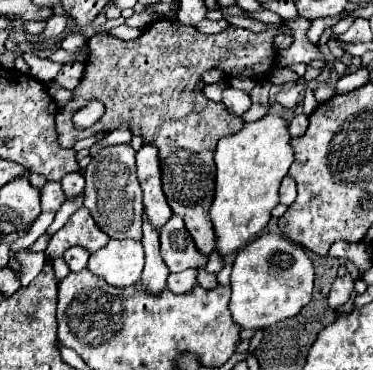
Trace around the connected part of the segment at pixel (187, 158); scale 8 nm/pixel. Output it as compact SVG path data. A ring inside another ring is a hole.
M158 18L130 42L118 40L108 32L92 36L88 40L90 56L86 60L84 78L74 90L74 100L56 116L58 144L72 148L82 138L112 132L120 124L128 124L134 134L144 136L144 142L158 148L168 204L172 212L184 220L196 248L208 256L216 248L216 234L208 216L216 178L212 156L218 140L238 132L244 122L238 116L230 116L222 104L204 98L200 74L216 68L230 76L264 80L270 68L274 70L274 36L278 34L278 26L280 24L272 24L270 30L258 34L236 26L228 26L218 34L202 34L176 18ZM90 100L100 100L106 112L94 126L76 128L72 116Z

